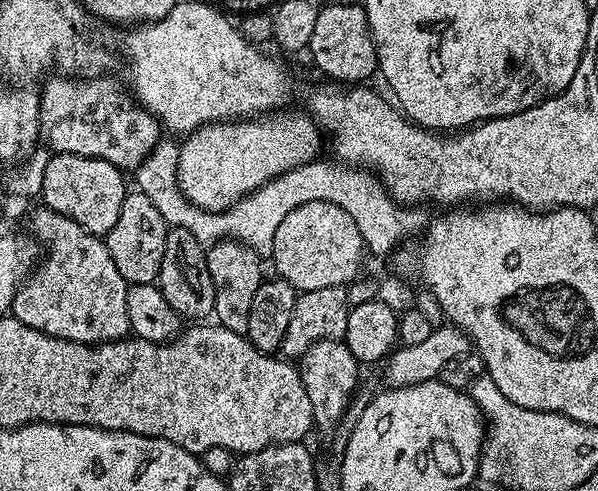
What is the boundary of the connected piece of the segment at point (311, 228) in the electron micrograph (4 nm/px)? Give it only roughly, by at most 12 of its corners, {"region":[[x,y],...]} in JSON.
{"region":[[341,205],[281,221],[269,259],[301,292],[354,284],[365,248]]}

